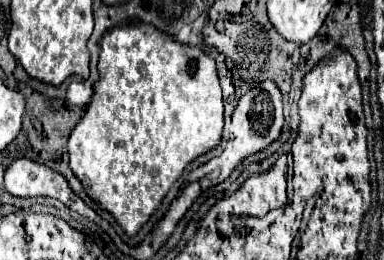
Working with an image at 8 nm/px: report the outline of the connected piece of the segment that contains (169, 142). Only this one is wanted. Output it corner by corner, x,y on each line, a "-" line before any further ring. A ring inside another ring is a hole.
153,24
115,26
103,36
99,48
97,90
93,84
93,98
69,136
69,166
85,192
133,236
159,208
185,166
219,144
223,130
221,86
215,60
209,54
177,42

